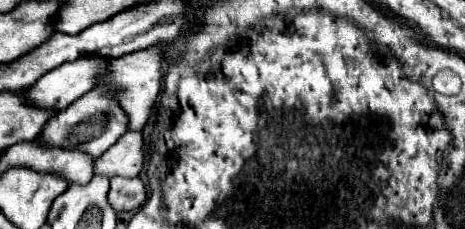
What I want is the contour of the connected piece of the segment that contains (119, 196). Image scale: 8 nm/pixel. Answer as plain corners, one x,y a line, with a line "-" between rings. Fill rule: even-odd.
111,177
111,189
107,193
107,199
115,211
139,209
147,199
145,185
141,183
139,177
135,177
135,179

